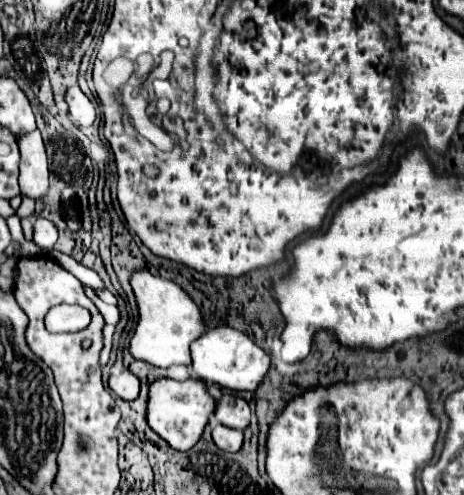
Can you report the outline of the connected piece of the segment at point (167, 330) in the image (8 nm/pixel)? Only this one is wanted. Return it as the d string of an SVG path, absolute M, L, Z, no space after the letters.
M148 271L132 275L132 289L138 301L140 321L134 337L130 339L130 353L136 359L152 363L156 367L190 365L190 343L204 333L204 323L196 303L172 281L154 277Z

